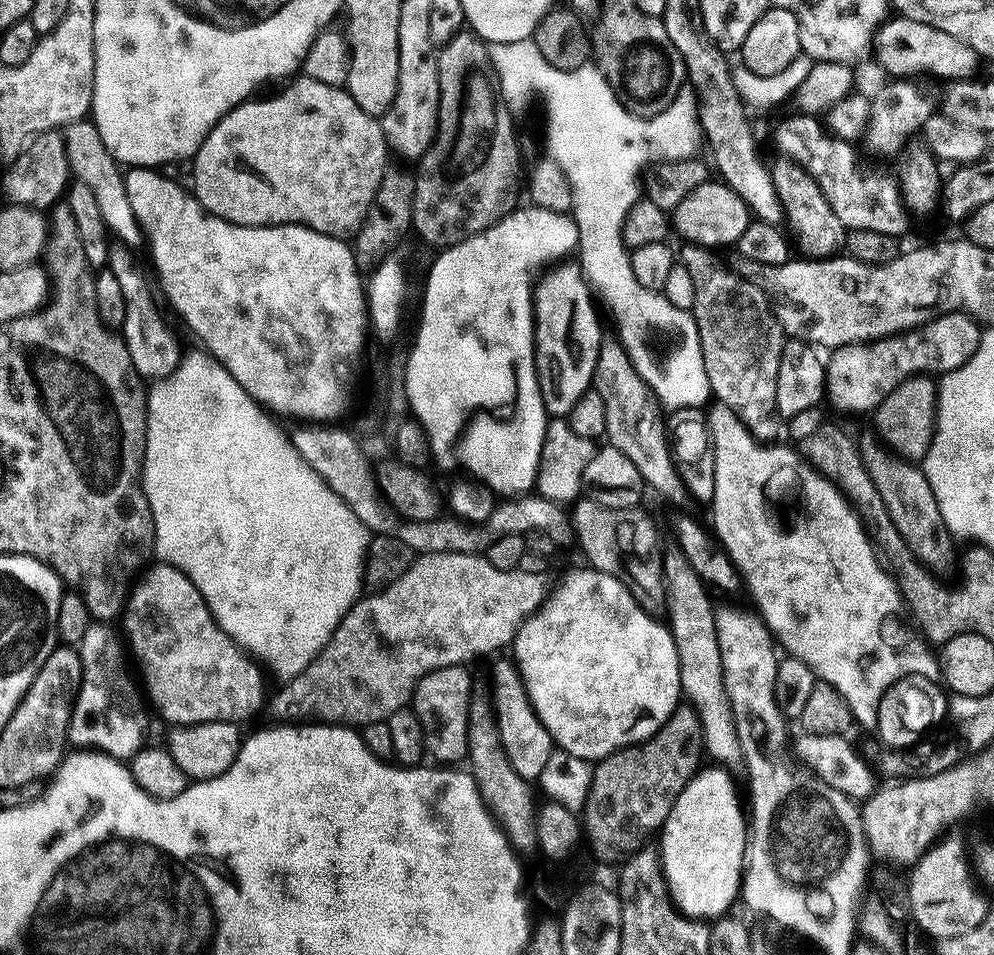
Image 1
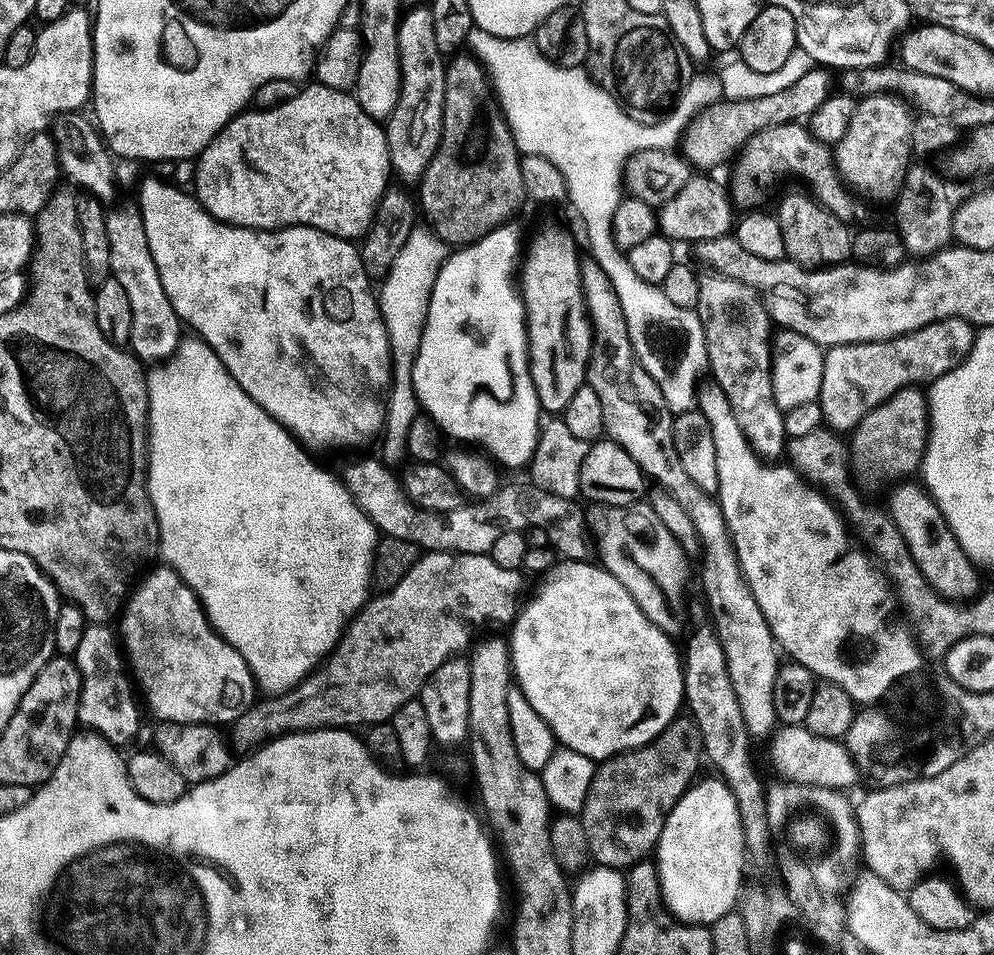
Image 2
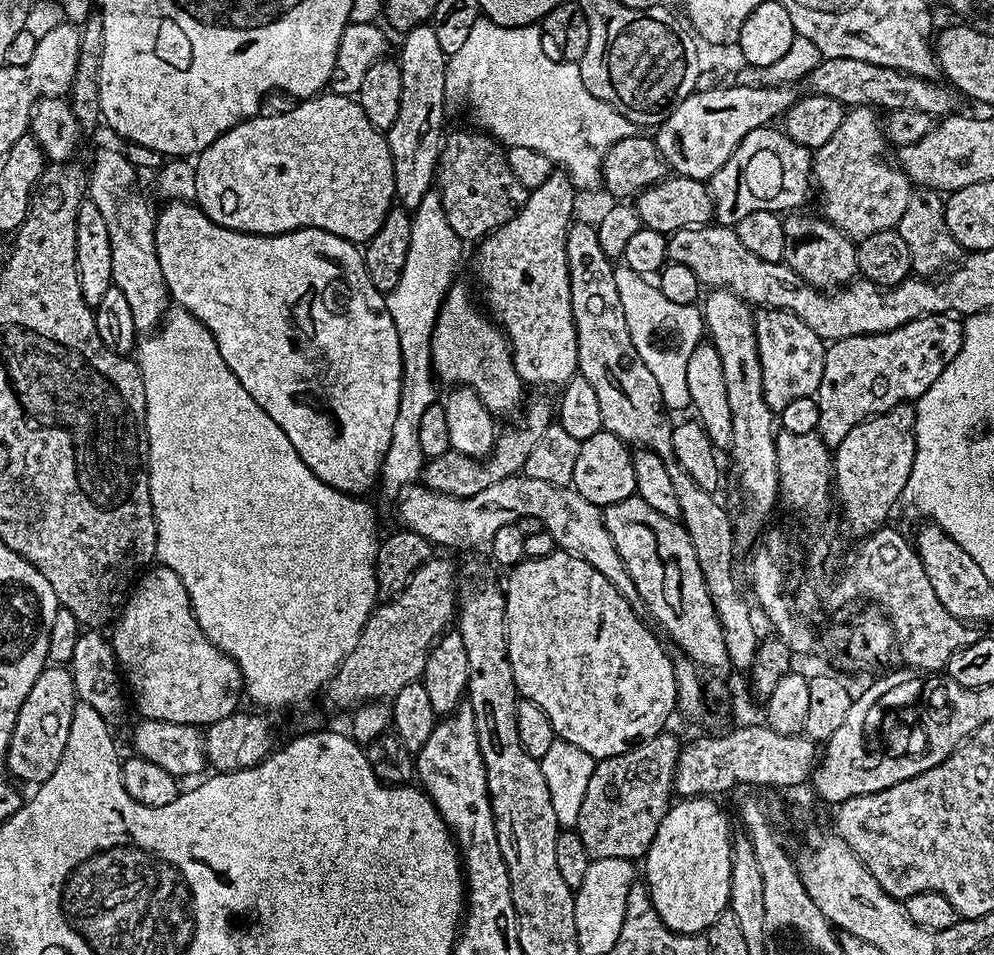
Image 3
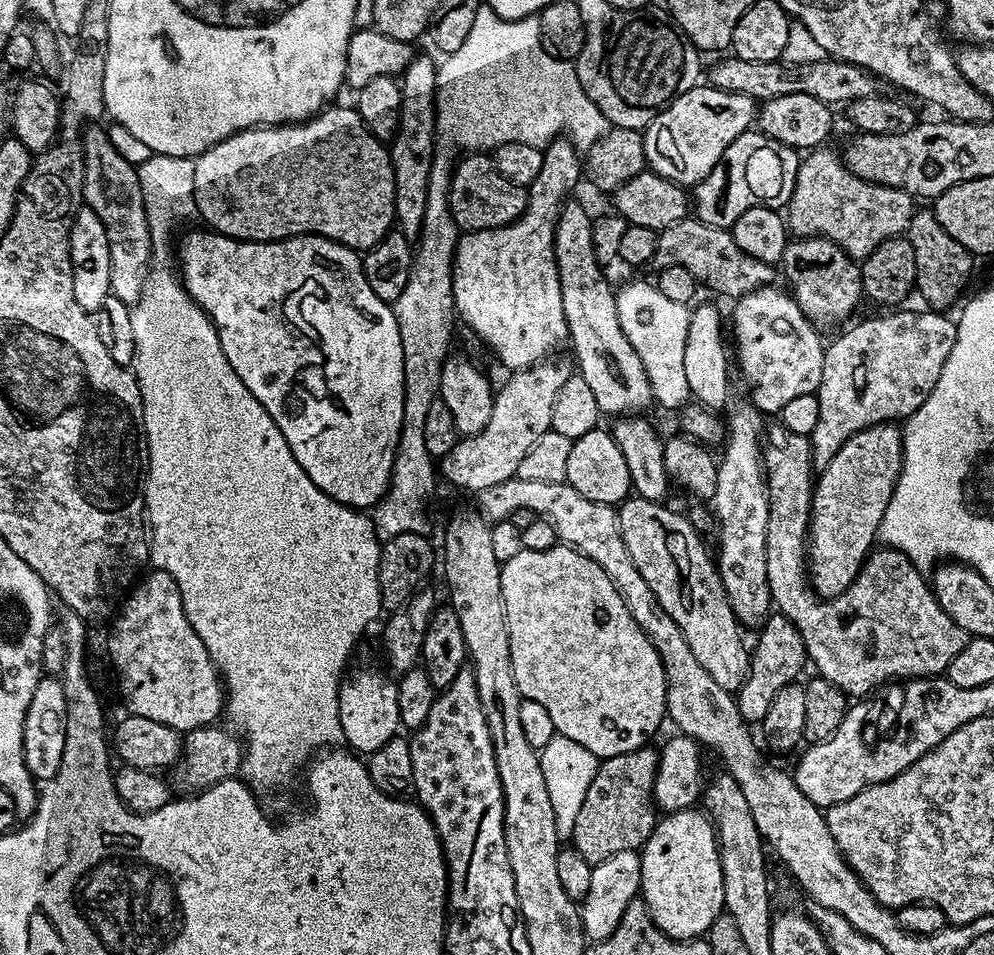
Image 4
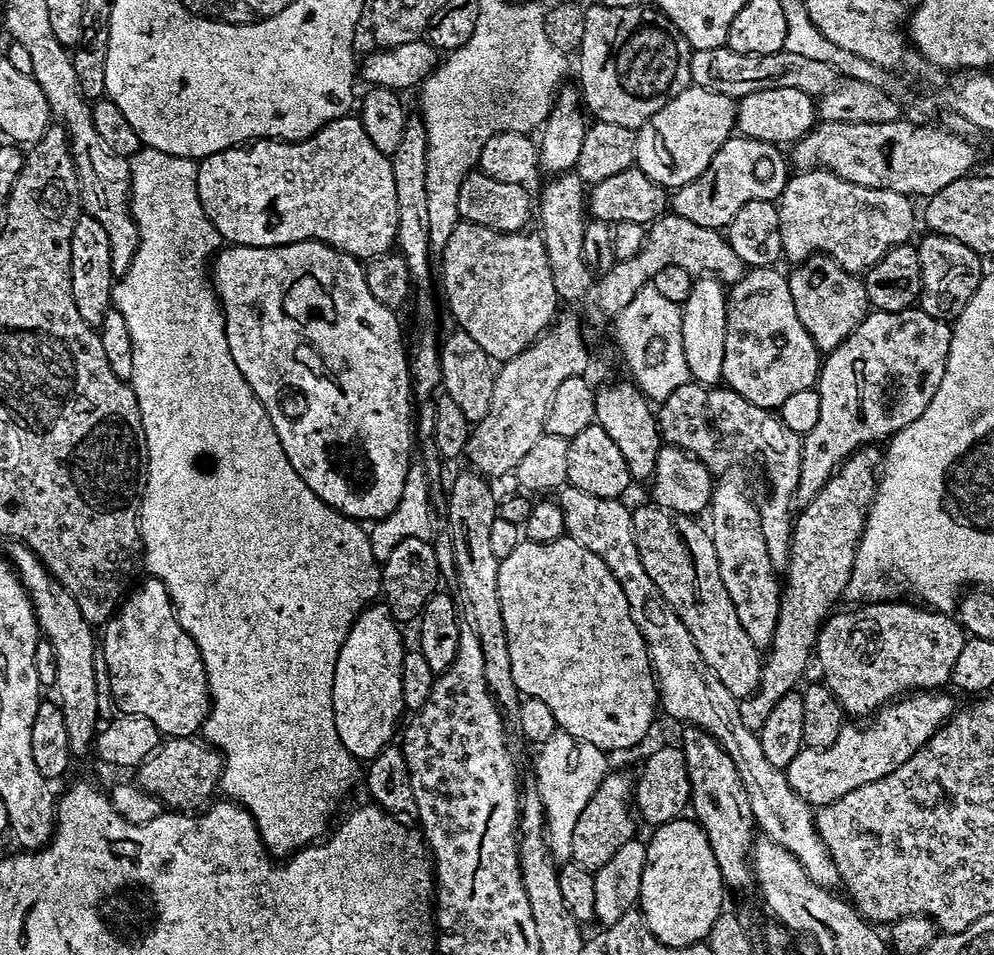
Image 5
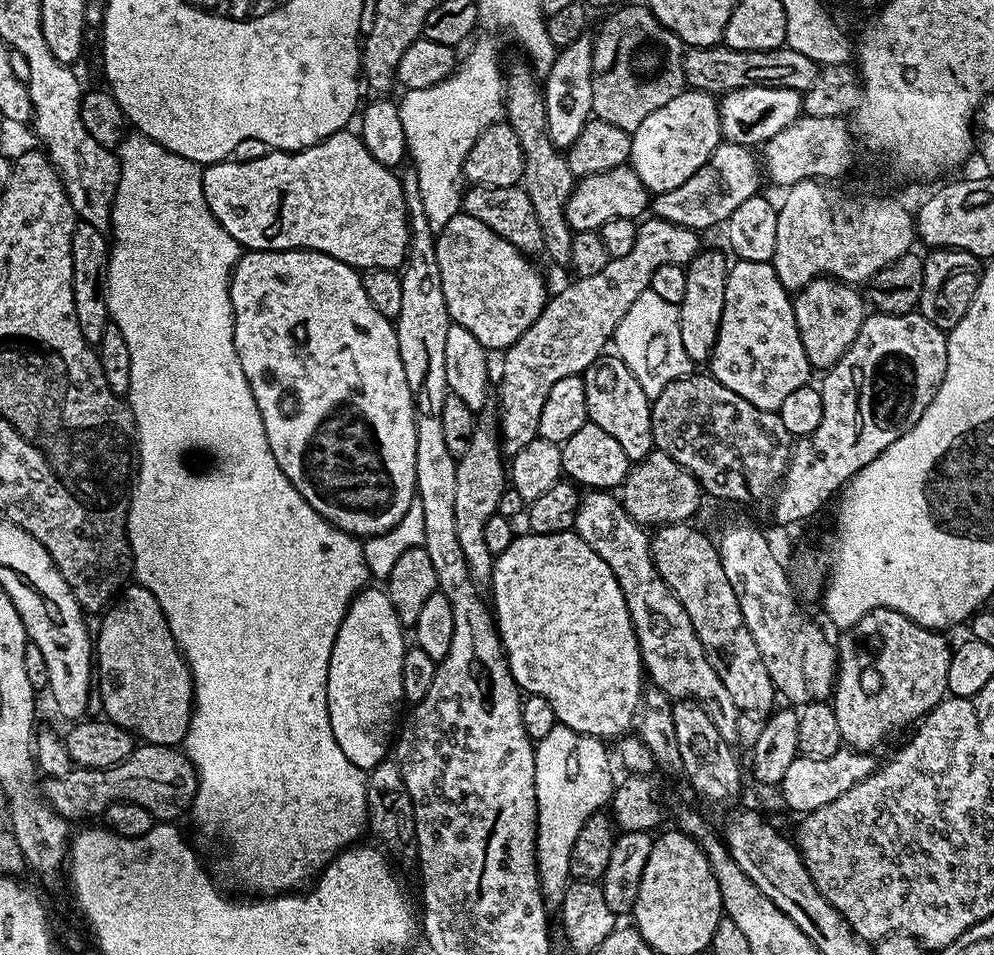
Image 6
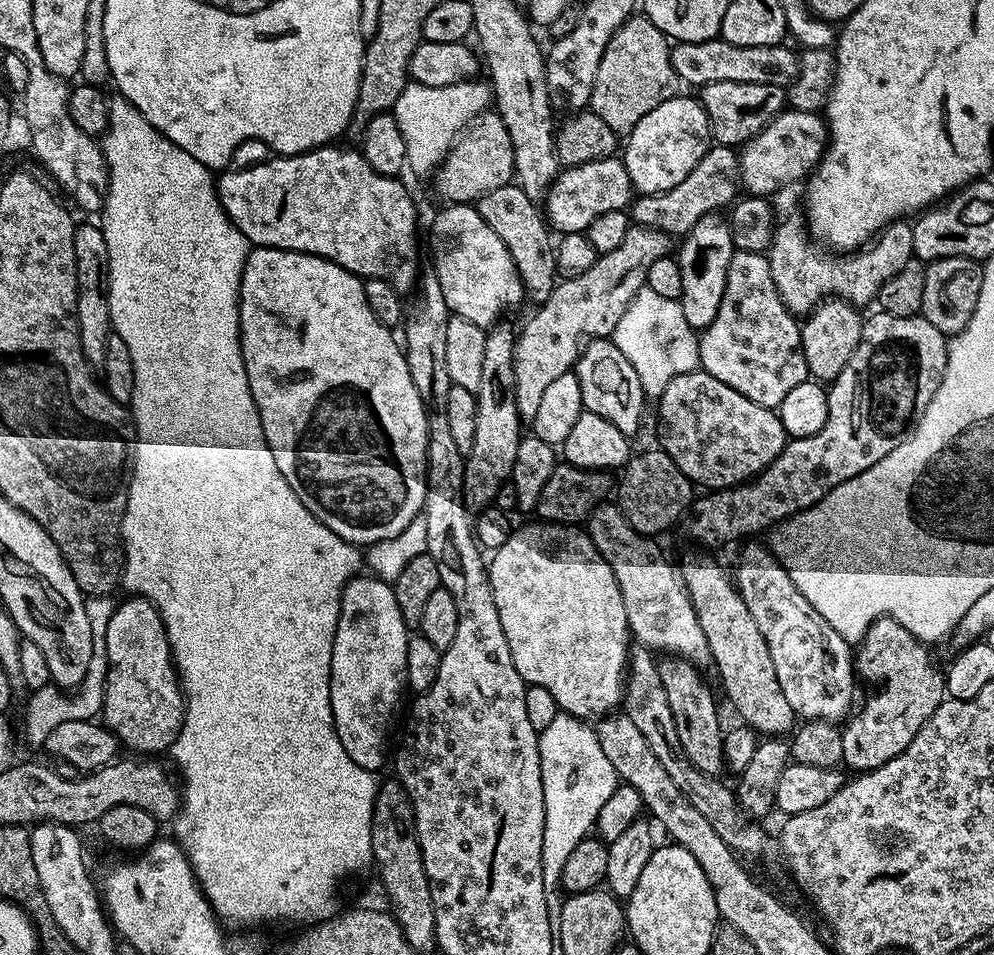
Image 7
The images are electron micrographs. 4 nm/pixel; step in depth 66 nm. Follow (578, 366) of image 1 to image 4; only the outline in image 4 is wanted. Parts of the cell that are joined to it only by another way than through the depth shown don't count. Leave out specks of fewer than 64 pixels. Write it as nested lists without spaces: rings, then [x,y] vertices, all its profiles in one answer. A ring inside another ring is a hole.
[[[567,138],[551,140],[543,149],[543,154],[544,157],[542,158],[542,170],[540,171],[540,175],[544,188],[537,187],[535,190],[528,192],[527,210],[525,210],[513,224],[507,224],[501,228],[487,228],[486,230],[478,230],[477,232],[463,233],[463,235],[457,239],[456,253],[454,254],[454,262],[452,263],[452,289],[454,290],[457,317],[462,321],[462,324],[464,320],[465,326],[468,327],[506,367],[508,367],[508,370],[529,368],[540,360],[549,359],[549,357],[557,351],[555,348],[558,347],[560,343],[565,343],[565,341],[568,340],[568,323],[566,322],[566,314],[562,310],[562,286],[558,282],[558,266],[554,258],[554,230],[556,229],[558,218],[560,217],[560,209],[565,201],[569,199],[570,193],[568,193],[568,191],[570,191],[579,180],[582,180],[582,156],[576,145]]]

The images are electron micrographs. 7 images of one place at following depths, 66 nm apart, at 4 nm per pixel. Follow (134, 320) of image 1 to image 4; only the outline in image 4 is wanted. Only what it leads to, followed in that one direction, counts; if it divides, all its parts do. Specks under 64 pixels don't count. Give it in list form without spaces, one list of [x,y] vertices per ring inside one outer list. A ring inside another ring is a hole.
[[[96,122],[83,129],[84,141],[84,199],[83,203],[98,214],[106,226],[110,241],[111,295],[129,306],[136,304],[144,289],[152,260],[152,239],[142,202],[142,186],[138,182],[137,165],[129,157],[118,154],[111,145],[109,133]]]

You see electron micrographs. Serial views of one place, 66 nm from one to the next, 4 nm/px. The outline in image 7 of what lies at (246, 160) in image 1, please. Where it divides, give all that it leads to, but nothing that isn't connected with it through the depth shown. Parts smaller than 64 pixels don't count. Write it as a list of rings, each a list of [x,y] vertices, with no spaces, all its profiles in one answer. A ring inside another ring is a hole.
[[[340,146],[315,148],[313,152],[297,156],[276,154],[271,157],[273,160],[264,160],[249,168],[221,171],[216,180],[220,204],[230,222],[242,230],[249,245],[321,256],[364,280],[382,278],[382,282],[390,282],[401,294],[411,293],[422,272],[420,240],[416,237],[416,204],[411,194],[404,189],[403,179],[378,174],[378,170],[366,162],[363,151],[336,147]]]

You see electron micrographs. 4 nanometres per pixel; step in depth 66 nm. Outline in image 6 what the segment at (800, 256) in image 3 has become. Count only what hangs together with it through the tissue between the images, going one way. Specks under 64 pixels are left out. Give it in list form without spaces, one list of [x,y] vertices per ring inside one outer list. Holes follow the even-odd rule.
[[[818,276],[806,287],[795,293],[792,309],[798,322],[798,334],[802,338],[802,350],[806,350],[806,358],[813,369],[827,370],[832,368],[850,350],[854,338],[858,338],[858,330],[866,315],[866,300],[860,296],[855,287],[834,280],[830,276]]]

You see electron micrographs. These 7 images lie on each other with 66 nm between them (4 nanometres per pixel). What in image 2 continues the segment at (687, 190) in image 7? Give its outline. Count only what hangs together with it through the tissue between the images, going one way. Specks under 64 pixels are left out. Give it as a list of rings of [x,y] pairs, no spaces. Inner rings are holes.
[[[803,123],[775,124],[755,132],[740,149],[732,166],[730,199],[733,205],[740,207],[741,204],[741,209],[759,209],[763,205],[760,203],[764,200],[764,191],[774,187],[779,176],[793,176],[796,180],[804,180],[803,187],[836,217],[845,222],[851,221],[852,194],[836,171],[833,149],[814,138]]]

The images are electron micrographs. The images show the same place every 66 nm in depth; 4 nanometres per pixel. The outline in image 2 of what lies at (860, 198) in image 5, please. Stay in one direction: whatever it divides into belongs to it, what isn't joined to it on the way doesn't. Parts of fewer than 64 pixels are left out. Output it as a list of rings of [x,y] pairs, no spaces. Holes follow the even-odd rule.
[[[895,94],[864,96],[863,98],[856,100],[856,109],[850,118],[850,126],[846,126],[846,134],[842,134],[842,138],[834,146],[834,165],[836,171],[839,173],[840,179],[849,189],[855,190],[855,188],[857,188],[862,195],[869,196],[872,200],[888,200],[888,202],[895,201],[896,197],[900,195],[900,188],[904,184],[904,175],[906,175],[910,167],[910,159],[908,160],[908,156],[910,157],[910,129],[913,117],[911,115],[908,116],[908,112],[910,113],[909,105],[905,104],[904,101]]]

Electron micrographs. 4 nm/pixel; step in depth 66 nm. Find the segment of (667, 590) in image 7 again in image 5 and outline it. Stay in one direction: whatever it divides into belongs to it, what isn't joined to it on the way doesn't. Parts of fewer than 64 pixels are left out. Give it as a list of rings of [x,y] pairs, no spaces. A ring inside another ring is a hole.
[[[565,486],[558,492],[565,533],[574,542],[582,542],[590,554],[598,554],[598,558],[606,562],[610,574],[618,578],[622,594],[626,594],[634,626],[638,626],[648,647],[648,656],[652,659],[652,675],[656,678],[658,704],[663,715],[665,712],[676,720],[685,720],[685,725],[706,730],[724,747],[738,768],[742,786],[746,786],[746,798],[750,798],[750,810],[754,810],[757,829],[767,839],[790,850],[790,854],[802,862],[806,874],[810,874],[819,888],[835,889],[838,877],[816,832],[813,809],[790,786],[787,775],[781,769],[770,766],[766,754],[762,754],[759,735],[746,730],[746,725],[742,723],[737,697],[732,696],[730,690],[718,682],[714,670],[702,662],[702,654],[698,654],[698,646],[694,646],[690,630],[686,630],[682,618],[674,614],[650,574],[646,574],[646,566],[642,566],[642,558],[638,554],[636,532],[632,529],[633,509],[627,508],[624,502],[620,498],[598,498],[571,486]]]

